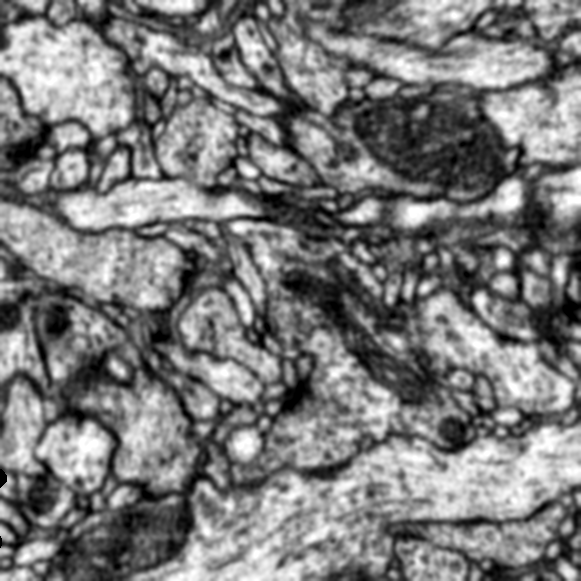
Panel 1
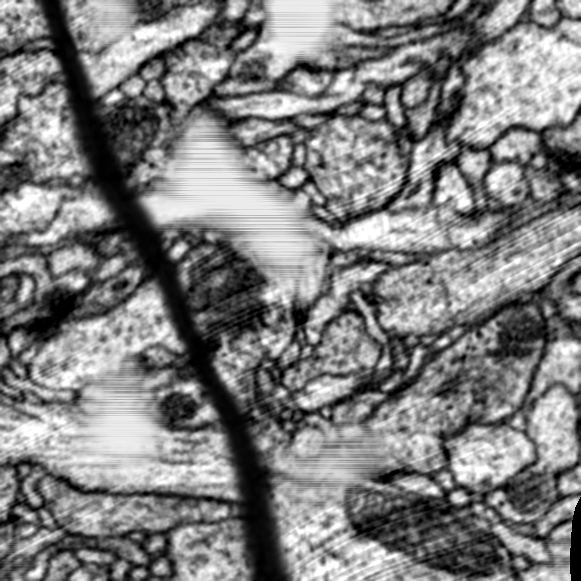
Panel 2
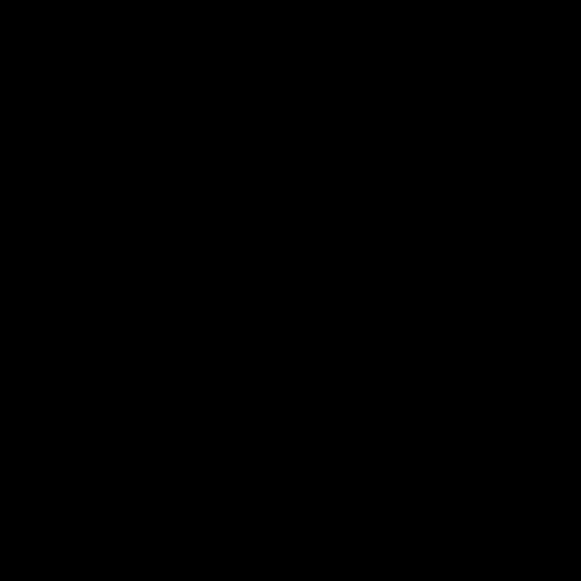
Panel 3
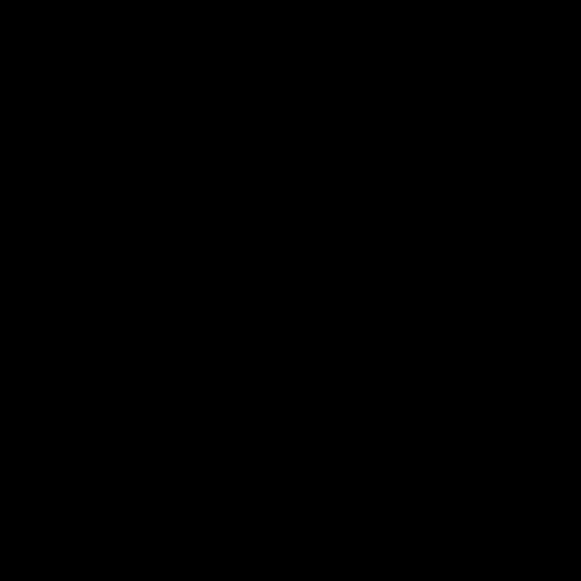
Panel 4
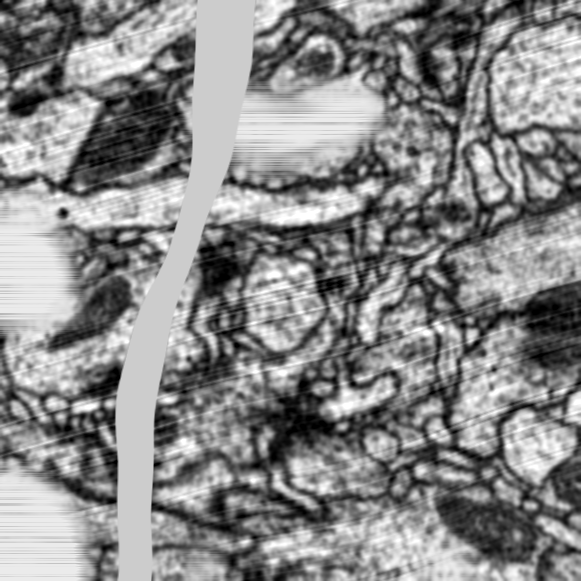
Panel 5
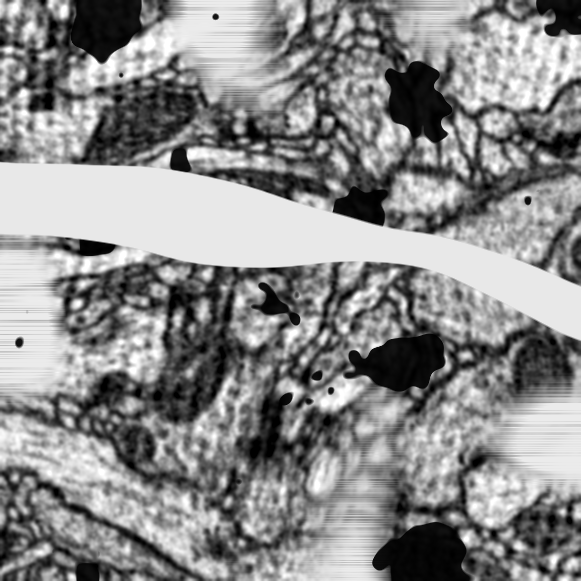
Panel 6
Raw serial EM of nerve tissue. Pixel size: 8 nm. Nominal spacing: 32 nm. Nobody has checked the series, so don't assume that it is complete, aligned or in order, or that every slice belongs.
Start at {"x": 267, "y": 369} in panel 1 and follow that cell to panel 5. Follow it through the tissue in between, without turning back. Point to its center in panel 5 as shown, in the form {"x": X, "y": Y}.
{"x": 407, "y": 345}

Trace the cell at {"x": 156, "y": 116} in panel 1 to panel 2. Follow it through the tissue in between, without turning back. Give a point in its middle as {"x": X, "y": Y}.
{"x": 420, "y": 119}

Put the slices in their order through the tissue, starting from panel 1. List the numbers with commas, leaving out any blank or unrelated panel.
1, 2, 6, 5

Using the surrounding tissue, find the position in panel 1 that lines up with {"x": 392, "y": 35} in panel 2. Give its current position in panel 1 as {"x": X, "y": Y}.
{"x": 174, "y": 23}

